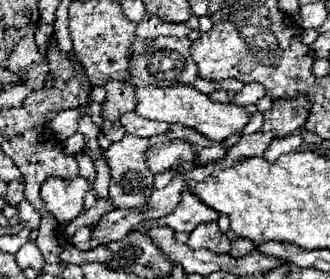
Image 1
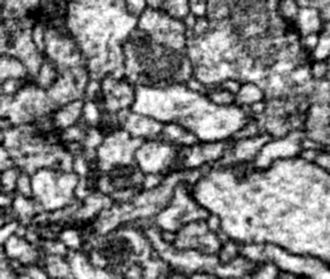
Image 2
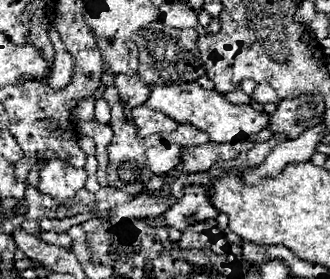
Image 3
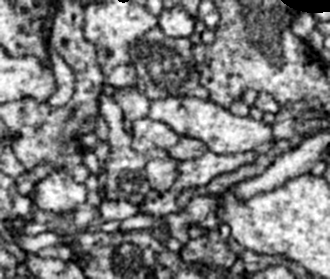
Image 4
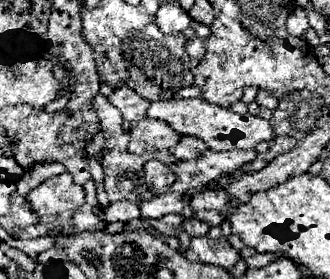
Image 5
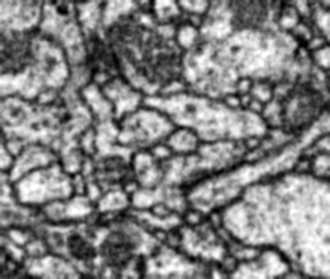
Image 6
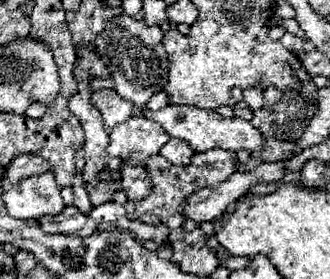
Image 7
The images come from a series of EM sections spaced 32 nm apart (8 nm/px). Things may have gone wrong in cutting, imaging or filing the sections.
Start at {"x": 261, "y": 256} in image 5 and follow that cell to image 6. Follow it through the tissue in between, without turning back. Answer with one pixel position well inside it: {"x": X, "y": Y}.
{"x": 243, "y": 253}

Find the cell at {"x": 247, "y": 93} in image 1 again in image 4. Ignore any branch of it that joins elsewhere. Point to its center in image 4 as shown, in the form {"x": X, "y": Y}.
{"x": 266, "y": 104}

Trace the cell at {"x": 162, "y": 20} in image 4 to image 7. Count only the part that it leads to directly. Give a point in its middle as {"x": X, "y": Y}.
{"x": 155, "y": 9}

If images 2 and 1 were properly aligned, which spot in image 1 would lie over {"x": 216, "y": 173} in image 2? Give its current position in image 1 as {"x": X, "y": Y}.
{"x": 225, "y": 172}

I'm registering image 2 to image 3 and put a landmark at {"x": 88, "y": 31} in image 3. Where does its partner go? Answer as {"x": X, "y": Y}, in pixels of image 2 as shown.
{"x": 73, "y": 37}

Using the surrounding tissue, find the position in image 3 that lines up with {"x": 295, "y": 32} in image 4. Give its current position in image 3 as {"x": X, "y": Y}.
{"x": 297, "y": 23}

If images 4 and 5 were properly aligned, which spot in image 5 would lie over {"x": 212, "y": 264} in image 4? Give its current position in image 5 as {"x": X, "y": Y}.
{"x": 214, "y": 262}

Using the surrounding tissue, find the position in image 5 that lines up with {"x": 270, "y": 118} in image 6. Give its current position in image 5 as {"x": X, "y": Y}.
{"x": 279, "y": 125}

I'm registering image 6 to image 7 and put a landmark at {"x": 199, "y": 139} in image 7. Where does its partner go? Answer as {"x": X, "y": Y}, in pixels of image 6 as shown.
{"x": 209, "y": 130}

